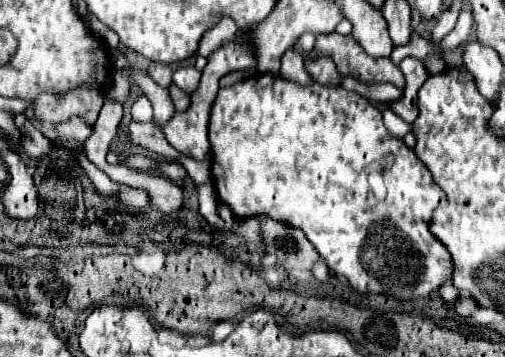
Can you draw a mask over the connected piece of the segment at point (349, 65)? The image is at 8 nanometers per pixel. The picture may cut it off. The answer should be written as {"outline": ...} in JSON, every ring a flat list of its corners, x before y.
{"outline":[[337,31,329,35,317,35,313,51,303,57,331,57,337,63,337,71,341,73,341,77,353,77,369,85,389,81,399,89,405,87,405,75,397,65,393,65,389,59,369,57,351,35,341,35]]}

